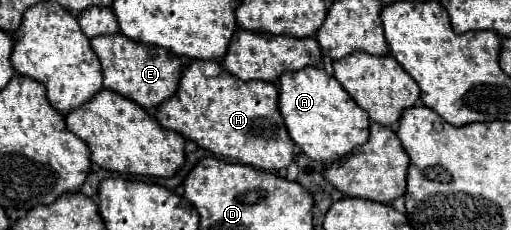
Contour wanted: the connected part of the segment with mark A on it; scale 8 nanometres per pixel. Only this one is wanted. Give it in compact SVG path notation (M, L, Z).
M321 68L287 72L279 80L279 110L293 142L311 158L333 164L353 148L369 140L369 114L343 90L343 86Z

